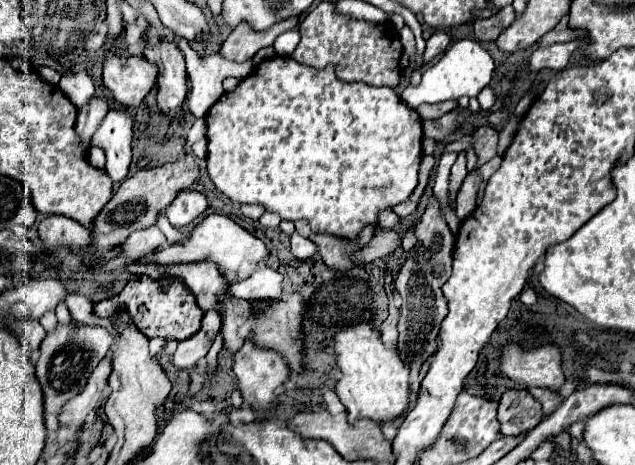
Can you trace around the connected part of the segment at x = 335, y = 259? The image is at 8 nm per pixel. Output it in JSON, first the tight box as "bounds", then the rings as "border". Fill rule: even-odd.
{"bounds":[309,229,375,271],"border":[[[363,229],[363,233],[359,235],[357,243],[349,243],[349,241],[339,241],[339,237],[327,237],[325,233],[311,233],[309,239],[319,247],[319,253],[323,257],[323,263],[335,271],[349,271],[353,267],[359,267],[363,263],[355,263],[351,259],[351,255],[355,251],[361,251],[367,247],[367,243],[371,240],[371,233],[375,229]]]}

